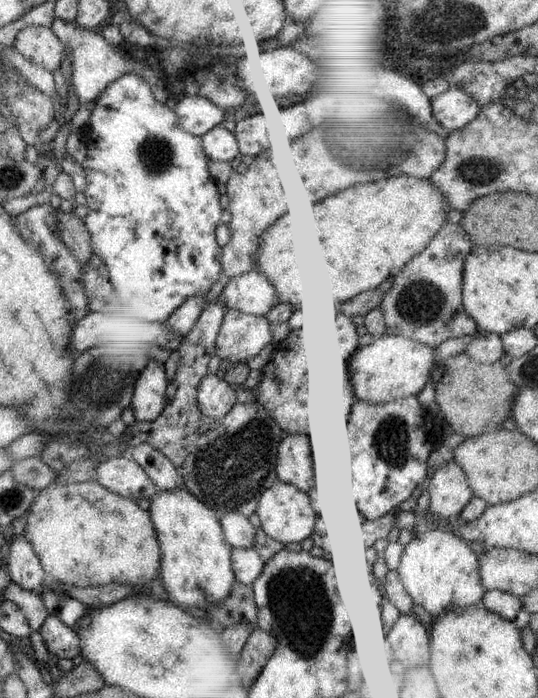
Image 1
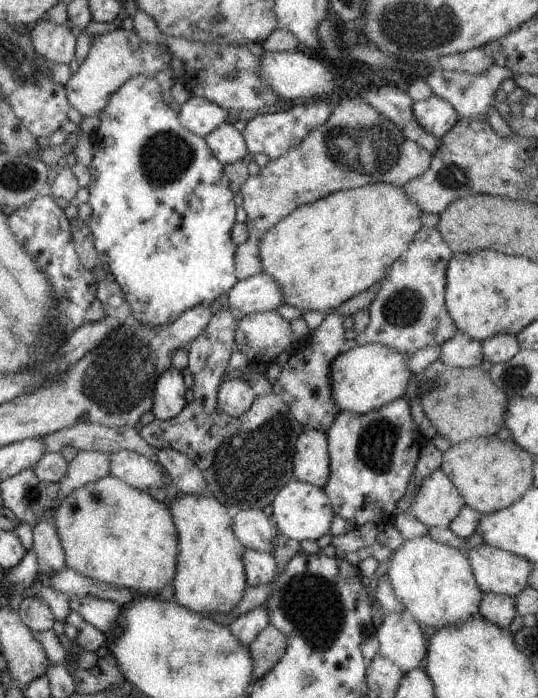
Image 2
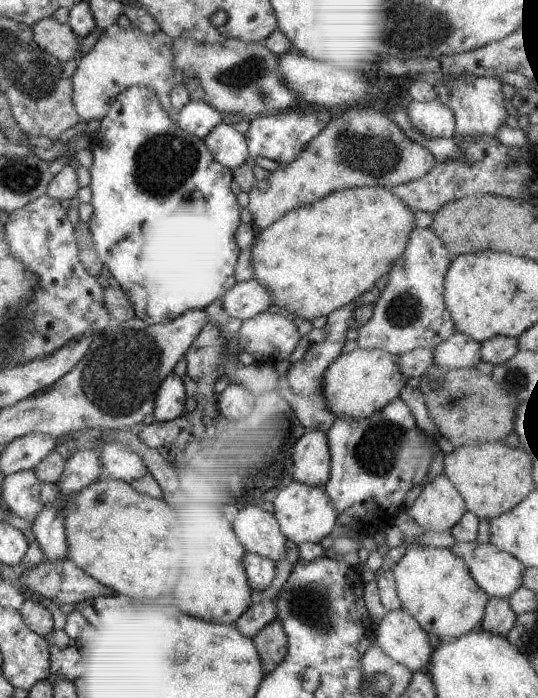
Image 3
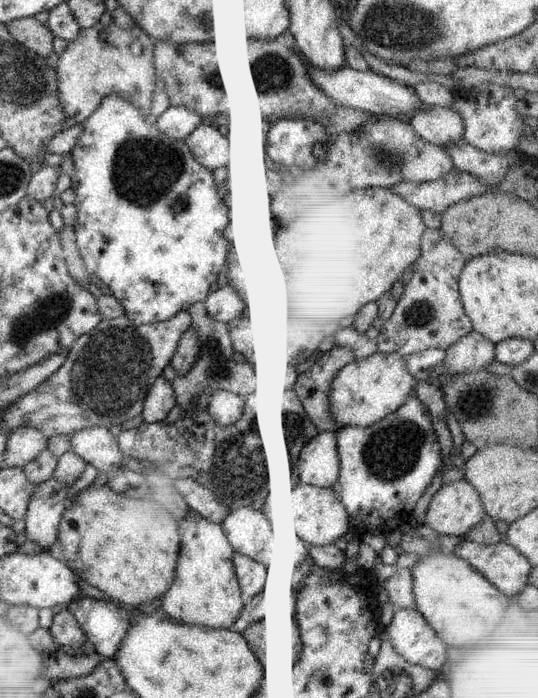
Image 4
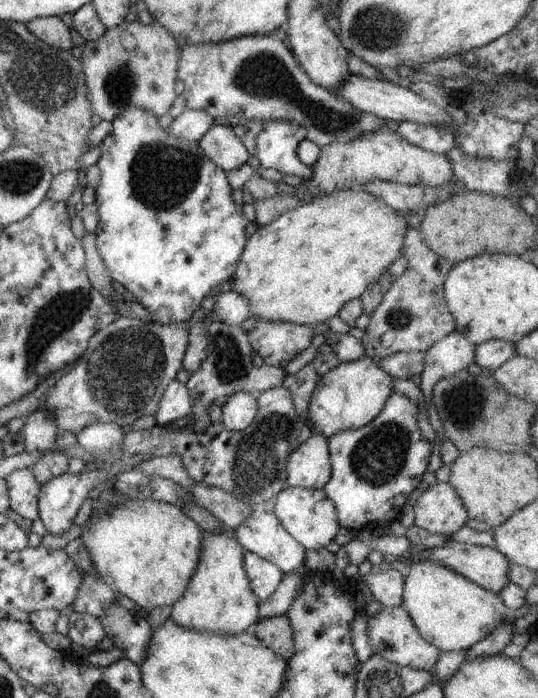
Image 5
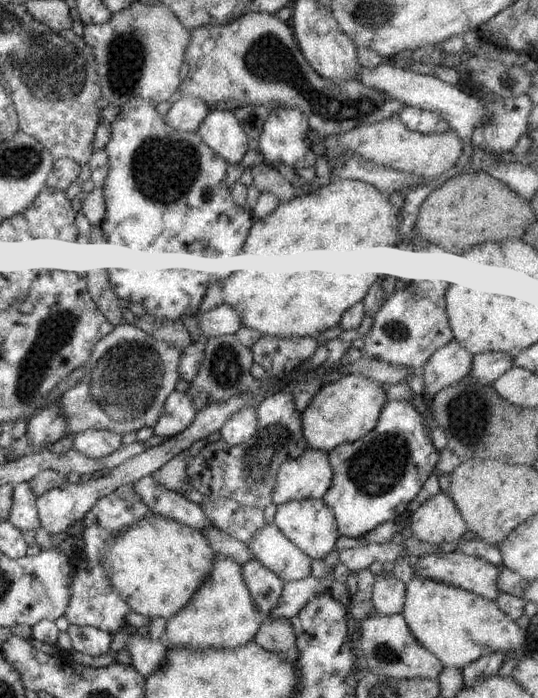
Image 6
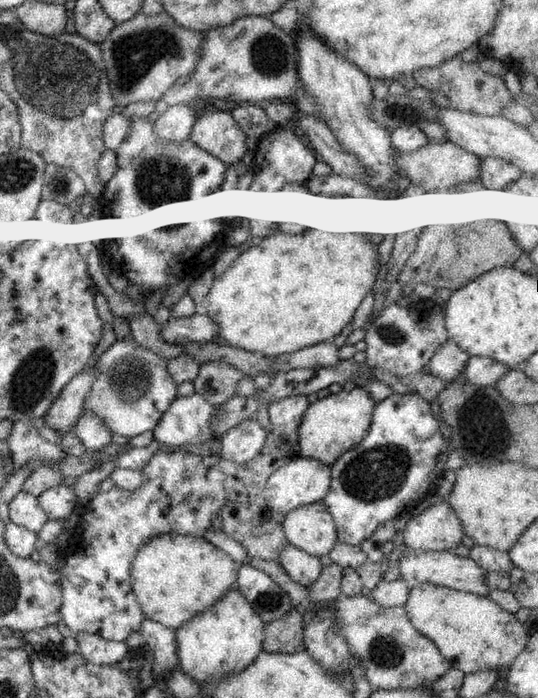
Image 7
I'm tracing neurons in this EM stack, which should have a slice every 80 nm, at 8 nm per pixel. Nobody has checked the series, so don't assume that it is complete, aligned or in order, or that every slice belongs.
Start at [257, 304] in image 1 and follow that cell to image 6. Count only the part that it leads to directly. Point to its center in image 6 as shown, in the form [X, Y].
[224, 320]

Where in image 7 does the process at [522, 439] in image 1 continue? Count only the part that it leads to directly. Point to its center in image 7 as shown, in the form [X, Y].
[496, 501]

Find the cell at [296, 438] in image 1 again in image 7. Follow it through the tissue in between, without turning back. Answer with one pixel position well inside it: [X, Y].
[302, 481]

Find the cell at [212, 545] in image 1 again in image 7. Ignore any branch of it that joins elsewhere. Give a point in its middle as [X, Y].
[221, 641]

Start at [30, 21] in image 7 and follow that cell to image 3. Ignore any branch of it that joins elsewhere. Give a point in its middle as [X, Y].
[59, 39]

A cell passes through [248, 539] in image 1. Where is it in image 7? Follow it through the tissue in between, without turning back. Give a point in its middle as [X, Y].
[305, 569]

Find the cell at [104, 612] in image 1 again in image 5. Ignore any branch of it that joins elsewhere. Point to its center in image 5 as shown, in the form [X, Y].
[192, 674]

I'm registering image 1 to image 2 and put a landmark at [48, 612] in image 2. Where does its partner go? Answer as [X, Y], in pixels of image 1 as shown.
[25, 617]

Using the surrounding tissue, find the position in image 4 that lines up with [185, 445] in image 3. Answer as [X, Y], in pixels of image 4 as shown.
[173, 445]

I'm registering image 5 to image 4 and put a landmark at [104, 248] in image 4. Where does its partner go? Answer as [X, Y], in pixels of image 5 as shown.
[121, 248]

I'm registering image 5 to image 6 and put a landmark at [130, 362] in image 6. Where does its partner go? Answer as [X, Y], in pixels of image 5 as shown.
[131, 353]

